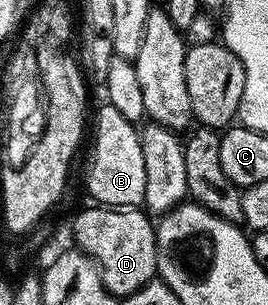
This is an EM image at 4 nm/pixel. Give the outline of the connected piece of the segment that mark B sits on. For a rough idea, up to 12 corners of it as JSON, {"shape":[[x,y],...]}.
{"shape":[[102,104],[86,190],[99,206],[144,203],[140,130]]}

